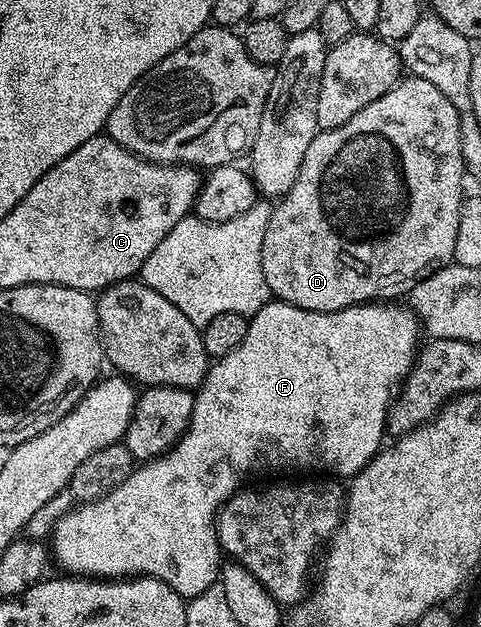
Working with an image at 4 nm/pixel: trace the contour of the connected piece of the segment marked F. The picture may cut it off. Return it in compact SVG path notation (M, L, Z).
M271 299L250 320L248 334L244 334L244 342L232 350L232 354L224 354L224 358L214 360L206 371L206 377L196 389L194 409L190 425L174 447L163 456L154 460L147 460L141 466L135 467L130 477L120 486L102 496L99 500L79 503L69 512L63 514L52 533L52 556L58 559L58 564L74 578L133 578L135 576L154 576L163 580L176 595L189 598L196 594L204 594L208 586L212 586L220 576L220 569L224 563L224 553L218 545L218 511L227 504L230 497L243 487L242 479L249 472L306 472L311 468L314 472L331 472L331 477L353 478L368 466L368 462L383 447L382 436L387 435L386 415L390 413L391 403L402 386L402 381L410 372L411 366L420 347L420 325L413 308L402 302L371 302L357 304L344 310L335 312L313 312L304 310L300 306L285 304L283 300Z

